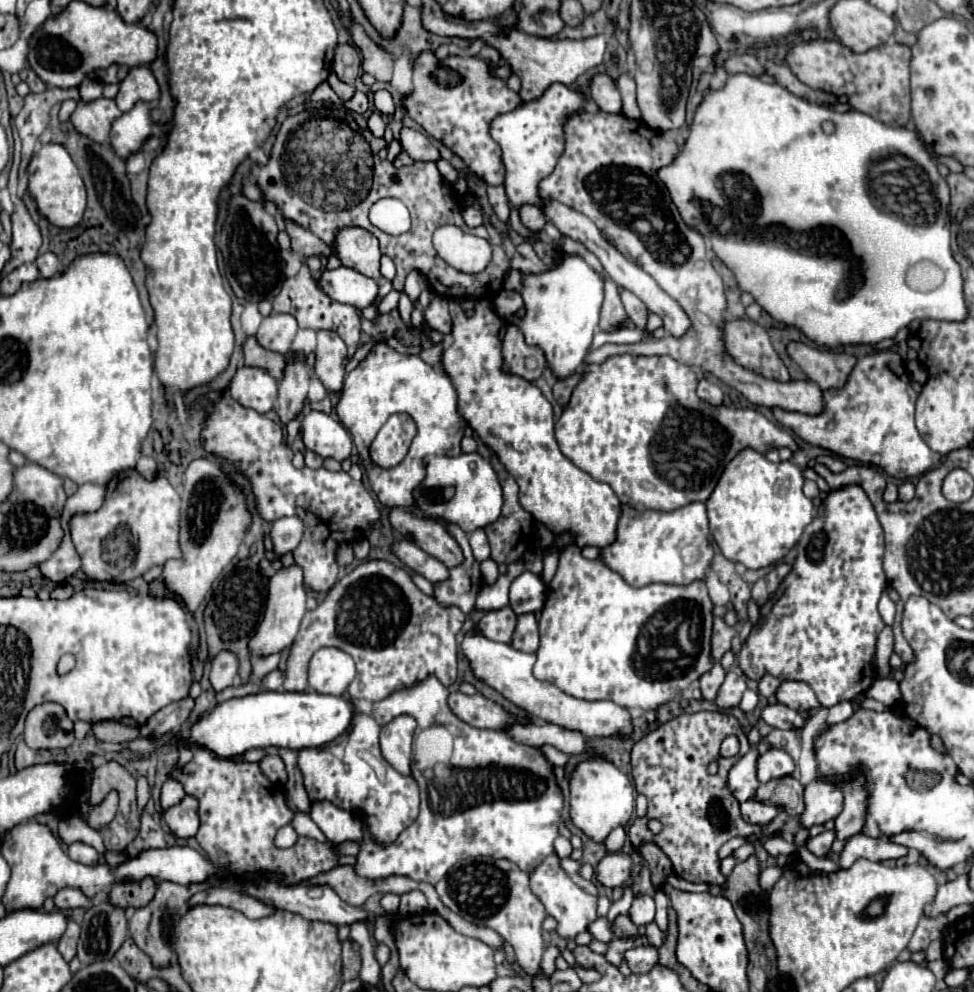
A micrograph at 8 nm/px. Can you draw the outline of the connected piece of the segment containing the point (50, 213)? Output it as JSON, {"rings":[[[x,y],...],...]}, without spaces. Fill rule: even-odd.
{"rings":[[[43,144],[39,152],[33,154],[29,162],[29,192],[37,200],[39,214],[45,216],[55,226],[73,228],[83,218],[87,202],[85,184],[75,162],[61,144]]]}

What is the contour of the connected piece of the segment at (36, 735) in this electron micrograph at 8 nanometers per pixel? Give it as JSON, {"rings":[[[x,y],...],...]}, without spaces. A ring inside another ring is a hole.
{"rings":[[[39,704],[25,720],[25,744],[35,750],[67,748],[73,744],[73,722],[59,704]]]}

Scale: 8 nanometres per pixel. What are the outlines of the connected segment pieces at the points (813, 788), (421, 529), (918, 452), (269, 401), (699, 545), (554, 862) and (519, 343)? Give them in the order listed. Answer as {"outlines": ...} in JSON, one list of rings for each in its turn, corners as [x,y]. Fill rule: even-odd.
{"outlines":[[[[813,780],[805,786],[805,810],[799,818],[803,828],[825,824],[843,810],[843,790],[837,784]]],[[[393,508],[389,514],[389,522],[397,534],[411,536],[411,540],[421,550],[443,562],[447,568],[453,568],[455,564],[463,562],[463,554],[459,552],[459,546],[443,528],[441,522],[429,520],[425,516],[419,516],[403,508]]],[[[887,350],[859,358],[855,372],[851,372],[843,388],[825,390],[825,408],[819,416],[785,412],[781,408],[773,408],[773,414],[783,428],[793,430],[805,442],[827,448],[849,460],[873,464],[889,476],[905,480],[923,476],[933,466],[941,464],[941,454],[925,444],[915,426],[917,396],[903,358],[897,352]]],[[[243,366],[235,372],[229,384],[229,394],[243,408],[265,414],[277,402],[277,380],[271,378],[263,368]]],[[[623,504],[615,540],[601,548],[599,558],[631,586],[647,586],[653,582],[687,586],[695,580],[705,580],[705,570],[713,562],[705,504],[687,504],[671,512],[639,512]]],[[[553,852],[547,856],[533,872],[531,872],[531,890],[539,896],[539,900],[545,906],[547,916],[553,916],[557,920],[557,934],[559,938],[573,940],[577,934],[585,932],[591,922],[597,920],[597,898],[581,890],[571,876],[561,868],[559,856]]],[[[509,326],[503,340],[503,372],[511,376],[519,376],[527,382],[535,382],[543,374],[543,370],[545,370],[543,352],[537,346],[527,346],[519,328]],[[531,356],[537,360],[535,370],[525,368],[525,360]]]]}

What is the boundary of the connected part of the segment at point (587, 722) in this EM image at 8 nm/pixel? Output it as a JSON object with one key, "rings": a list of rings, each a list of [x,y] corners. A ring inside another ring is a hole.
{"rings":[[[471,628],[465,632],[459,650],[469,660],[469,666],[475,678],[485,682],[489,688],[497,690],[501,696],[511,700],[515,706],[519,706],[527,714],[533,714],[551,724],[563,724],[565,728],[579,728],[579,732],[591,738],[613,736],[613,734],[627,736],[631,732],[631,714],[627,708],[617,706],[613,702],[603,702],[603,700],[597,700],[597,702],[579,700],[561,692],[553,684],[537,680],[531,674],[531,668],[535,664],[535,654],[525,654],[525,652],[515,650],[509,644],[493,642],[485,638],[477,628]]]}

